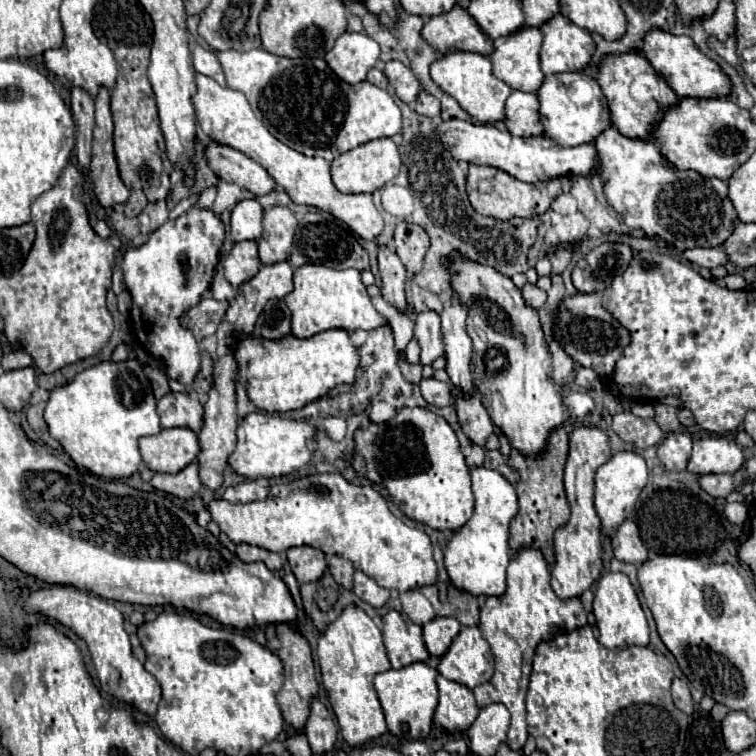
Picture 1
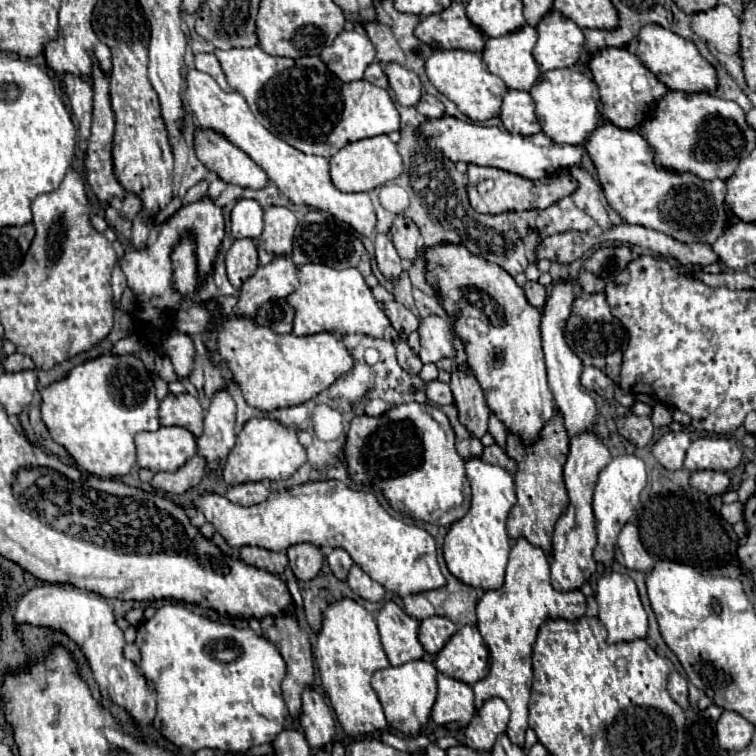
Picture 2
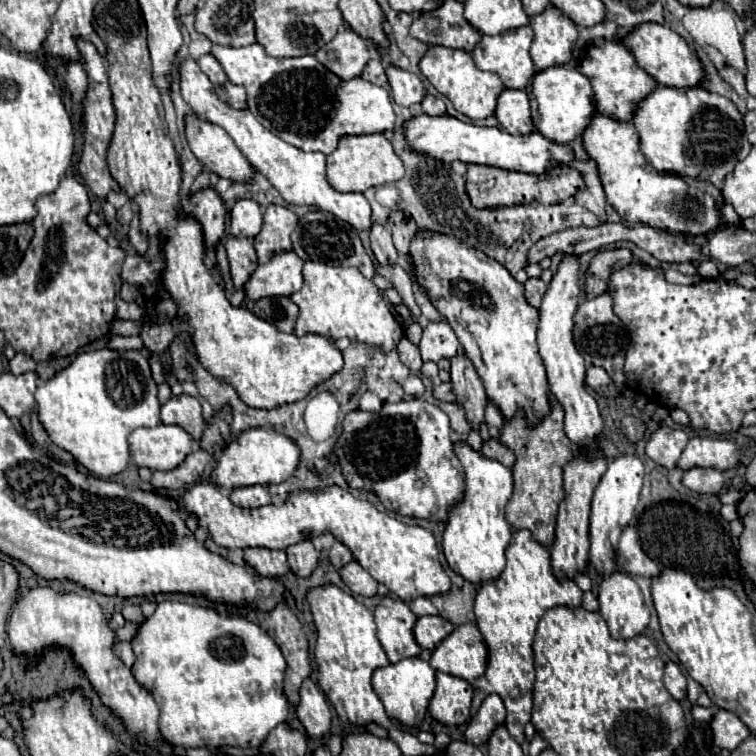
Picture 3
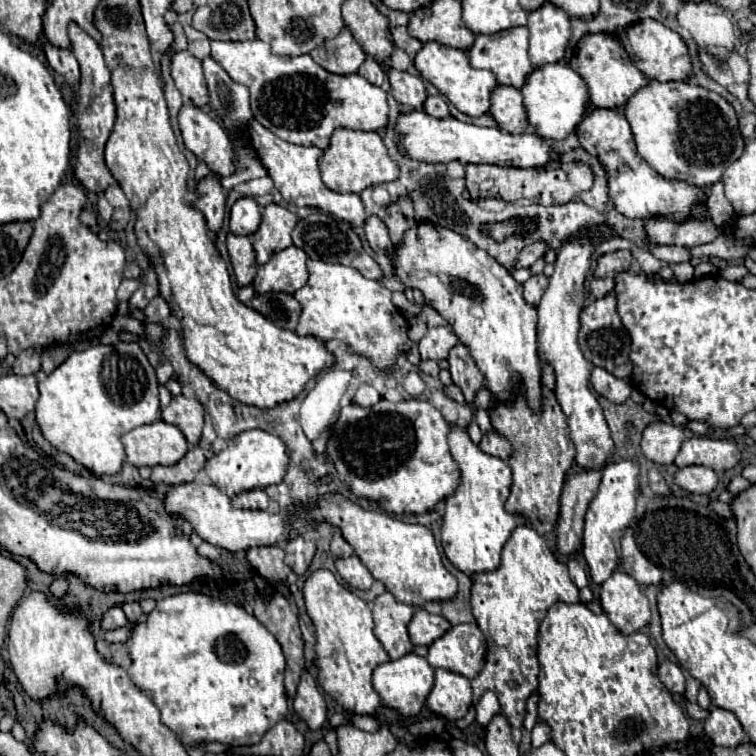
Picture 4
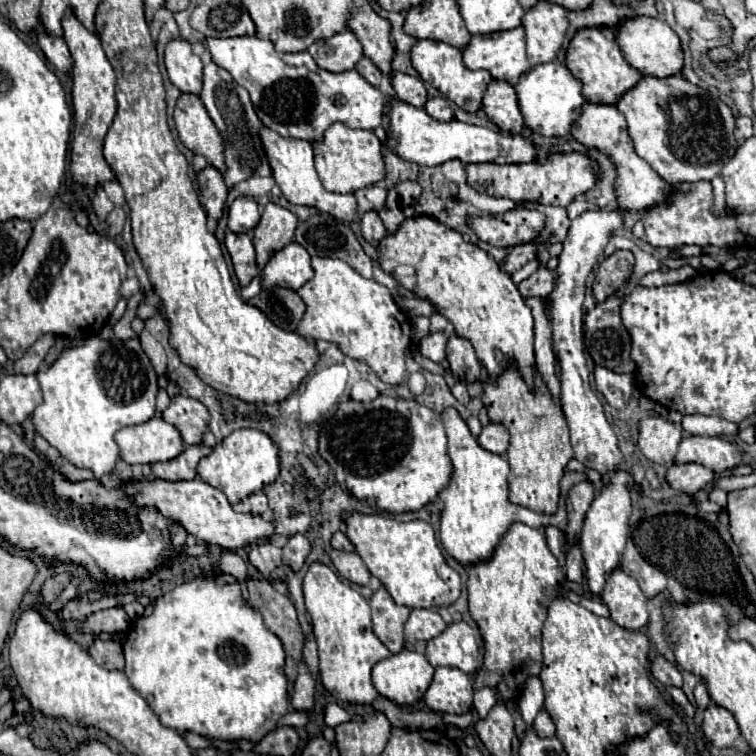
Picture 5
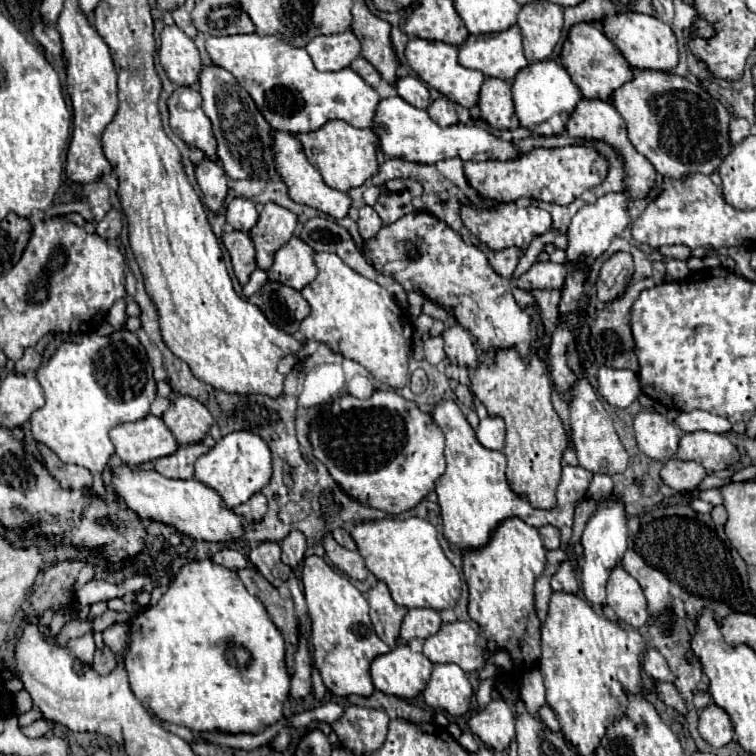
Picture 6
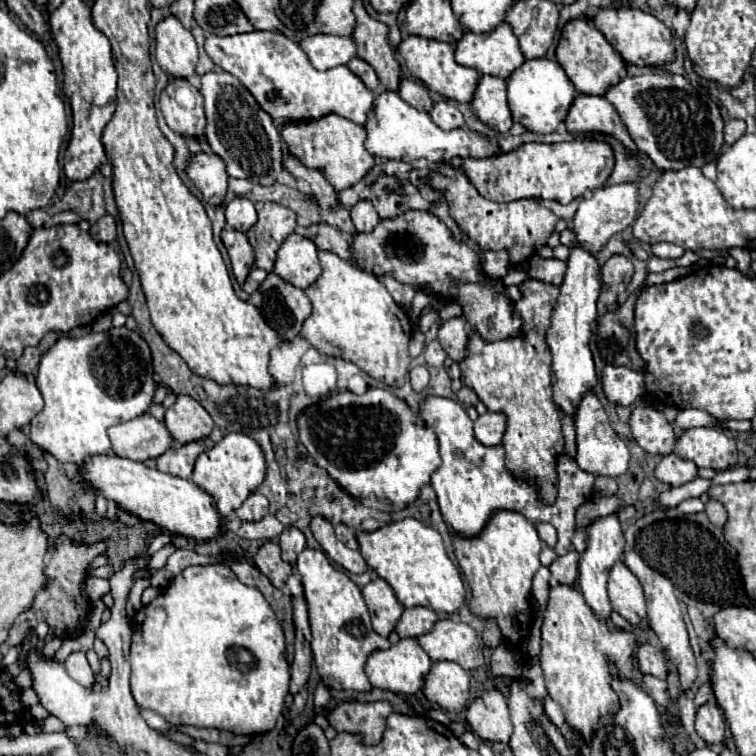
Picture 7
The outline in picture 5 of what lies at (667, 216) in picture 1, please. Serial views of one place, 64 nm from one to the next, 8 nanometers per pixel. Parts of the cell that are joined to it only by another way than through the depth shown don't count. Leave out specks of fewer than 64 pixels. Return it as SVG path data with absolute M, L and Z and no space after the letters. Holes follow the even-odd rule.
M586 100L582 104L582 114L580 118L574 122L574 126L570 128L572 138L576 138L580 144L584 144L586 148L598 148L602 152L606 152L616 170L618 170L618 178L616 178L616 198L618 198L618 206L622 210L648 210L660 202L666 200L666 190L672 192L676 188L666 184L652 168L646 160L642 160L632 146L632 140L628 136L628 128L626 128L626 120L624 116L618 112L616 106L612 104L594 104L590 100Z

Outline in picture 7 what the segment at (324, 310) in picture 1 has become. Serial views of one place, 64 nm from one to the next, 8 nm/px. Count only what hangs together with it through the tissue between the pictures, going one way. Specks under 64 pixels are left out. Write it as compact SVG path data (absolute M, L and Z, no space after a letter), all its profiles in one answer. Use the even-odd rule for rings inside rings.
M322 250L318 258L322 274L306 288L312 302L312 314L306 318L300 336L322 356L352 362L374 380L382 380L392 388L402 386L410 368L408 340L415 328L409 314L392 300L386 286L374 274L356 268L334 252Z

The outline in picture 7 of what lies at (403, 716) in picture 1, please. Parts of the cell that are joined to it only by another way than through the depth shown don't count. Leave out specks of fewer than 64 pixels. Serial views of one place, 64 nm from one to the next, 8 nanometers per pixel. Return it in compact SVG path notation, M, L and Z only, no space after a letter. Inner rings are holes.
M400 638L390 648L374 650L368 656L368 660L366 660L366 674L368 674L370 684L376 686L376 688L390 690L390 692L404 694L404 696L412 696L412 694L416 694L424 686L424 678L426 678L430 666L432 666L432 660L422 650L418 640L414 640L414 638Z

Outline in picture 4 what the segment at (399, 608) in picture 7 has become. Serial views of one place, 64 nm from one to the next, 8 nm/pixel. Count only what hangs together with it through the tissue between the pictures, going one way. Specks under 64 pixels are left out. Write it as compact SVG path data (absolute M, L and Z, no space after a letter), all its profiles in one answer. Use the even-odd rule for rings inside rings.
M390 592L380 594L374 600L374 634L386 648L392 660L412 652L412 642L408 636L408 622L414 614L414 608L408 604L396 602Z

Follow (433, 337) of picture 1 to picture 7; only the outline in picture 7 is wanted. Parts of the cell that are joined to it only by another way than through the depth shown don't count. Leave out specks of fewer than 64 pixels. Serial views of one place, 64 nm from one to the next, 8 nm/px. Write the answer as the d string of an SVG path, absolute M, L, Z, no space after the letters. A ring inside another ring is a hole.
M432 340L430 344L426 344L424 358L426 358L428 366L436 366L436 368L440 368L440 366L444 364L444 360L446 360L446 352L444 352L444 348L440 346L438 340Z

